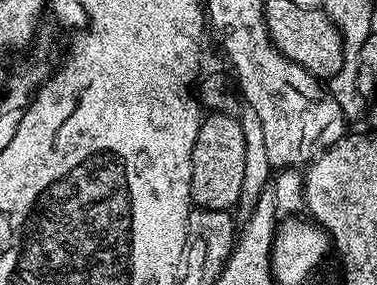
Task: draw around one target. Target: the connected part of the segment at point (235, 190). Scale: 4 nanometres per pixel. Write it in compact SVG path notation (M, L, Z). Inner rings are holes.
M207 113L200 120L197 143L193 143L191 200L200 209L234 210L241 199L241 183L245 183L245 131L241 131L238 117Z

